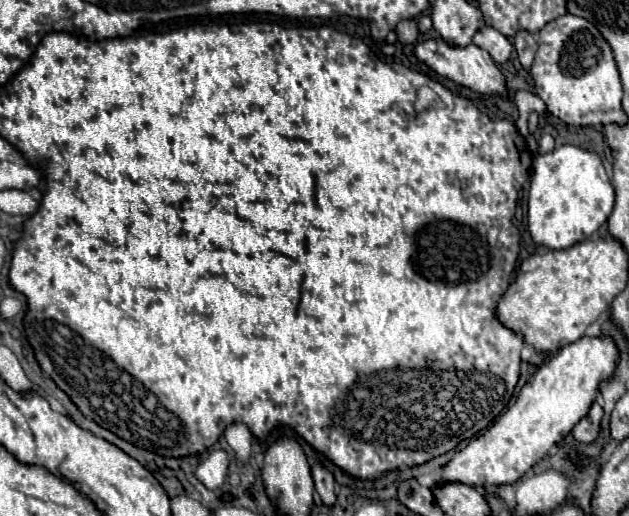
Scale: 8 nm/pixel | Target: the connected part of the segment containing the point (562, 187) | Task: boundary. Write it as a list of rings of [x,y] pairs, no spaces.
[[[559,146],[547,154],[535,152],[529,188],[529,232],[537,244],[551,250],[569,248],[593,236],[613,210],[613,186],[601,158],[579,146]]]

